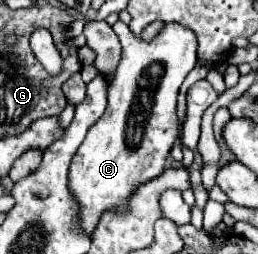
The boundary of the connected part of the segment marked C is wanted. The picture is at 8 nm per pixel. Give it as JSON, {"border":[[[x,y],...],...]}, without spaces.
{"border":[[[124,22],[113,24],[115,34],[121,42],[121,62],[115,70],[113,84],[109,86],[107,96],[107,110],[105,114],[89,128],[83,144],[79,146],[77,154],[71,160],[69,168],[69,192],[79,204],[79,222],[81,230],[91,238],[93,230],[97,228],[101,216],[105,212],[123,210],[129,196],[145,182],[157,178],[165,170],[167,156],[177,140],[179,126],[177,126],[177,94],[185,80],[185,76],[193,70],[197,62],[197,38],[195,34],[173,22],[165,24],[159,34],[150,43],[133,36],[129,26]]]}

